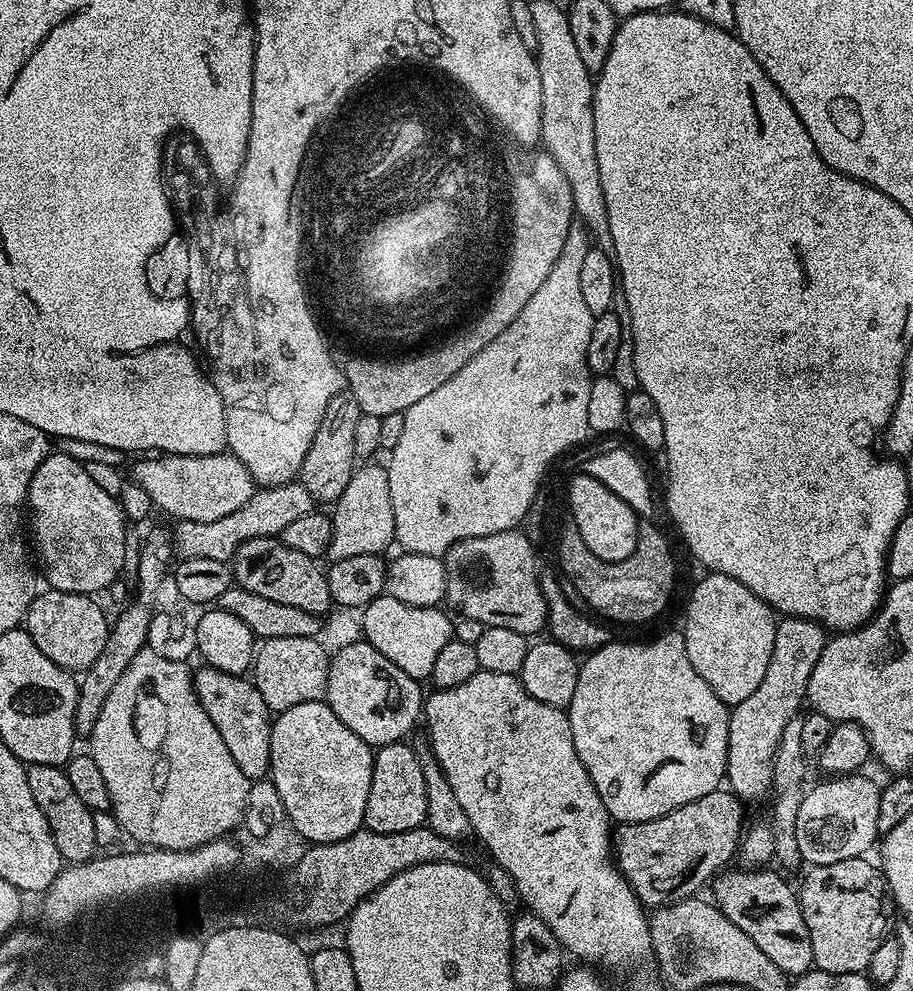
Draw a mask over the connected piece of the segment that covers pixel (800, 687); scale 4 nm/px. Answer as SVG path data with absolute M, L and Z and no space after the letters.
M784 616L776 621L774 651L766 665L766 678L744 701L731 705L728 713L728 770L726 784L741 801L756 800L769 795L772 787L772 764L786 722L805 703L808 682L822 650L828 645L829 633L817 620L801 616Z

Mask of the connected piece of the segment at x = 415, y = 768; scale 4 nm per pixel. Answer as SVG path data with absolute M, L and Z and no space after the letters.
M408 742L381 744L372 758L370 794L366 802L363 827L378 834L398 834L402 830L414 830L427 821L426 778L422 774L421 757L416 757Z

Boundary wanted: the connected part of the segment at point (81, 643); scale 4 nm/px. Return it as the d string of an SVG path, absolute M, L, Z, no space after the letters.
M44 590L32 599L26 617L26 630L30 638L34 638L34 646L38 646L50 662L73 674L83 673L85 668L89 668L98 654L102 654L102 646L106 646L110 620L92 600L95 599L91 595L82 592Z

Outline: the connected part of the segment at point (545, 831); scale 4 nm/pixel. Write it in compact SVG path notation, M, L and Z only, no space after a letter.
M483 670L476 672L474 678L466 678L462 686L437 688L427 693L422 709L422 724L428 727L428 740L432 743L431 759L438 762L438 766L446 774L446 782L450 782L450 790L454 790L454 798L458 798L462 810L466 810L468 827L482 843L488 847L495 863L510 874L512 883L516 885L519 899L524 899L523 907L534 913L542 922L546 922L548 929L558 938L561 949L565 953L573 952L577 961L588 966L605 964L608 968L620 972L625 968L628 972L636 972L647 960L653 959L651 934L649 932L649 917L646 909L634 894L634 890L626 882L614 863L614 849L612 837L614 835L614 821L608 815L606 806L602 806L602 798L590 782L590 774L586 774L586 766L582 766L582 758L574 750L574 734L570 730L567 711L563 708L546 706L546 702L538 702L538 698L530 698L530 694L522 686L519 675L494 674Z

